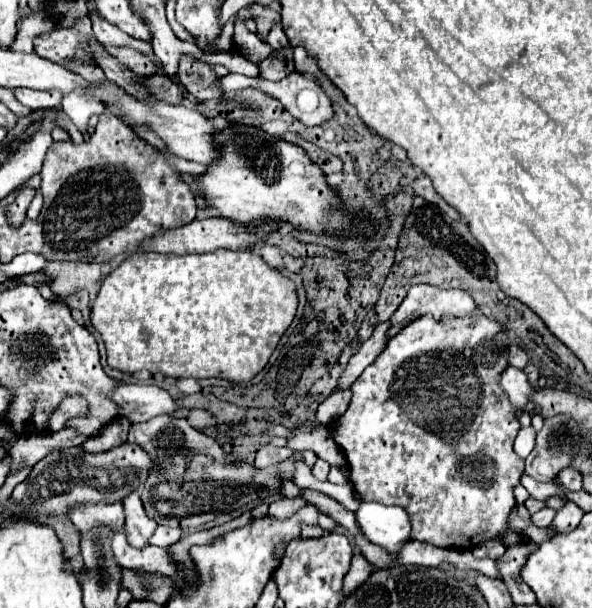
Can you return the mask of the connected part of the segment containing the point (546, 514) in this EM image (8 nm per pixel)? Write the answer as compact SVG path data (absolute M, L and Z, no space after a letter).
M545 507L545 509L537 511L537 513L531 517L531 521L533 521L533 525L537 525L537 527L549 527L549 523L553 521L553 517L555 517L555 511L549 509L549 507Z

